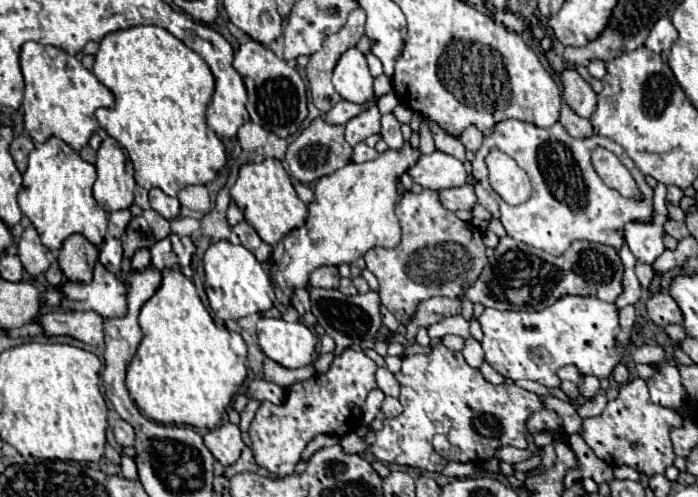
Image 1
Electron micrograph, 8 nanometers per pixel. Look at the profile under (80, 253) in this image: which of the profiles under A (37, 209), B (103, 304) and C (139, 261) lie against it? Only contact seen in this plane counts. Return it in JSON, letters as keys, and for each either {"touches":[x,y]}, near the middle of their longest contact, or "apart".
{"A":{"touches":[82,235]},"B":{"touches":[78,282]},"C":"apart"}

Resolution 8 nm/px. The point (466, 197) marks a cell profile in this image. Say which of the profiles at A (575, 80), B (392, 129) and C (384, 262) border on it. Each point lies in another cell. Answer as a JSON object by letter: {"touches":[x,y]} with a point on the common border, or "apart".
{"A":"apart","B":"apart","C":{"touches":[443,205]}}

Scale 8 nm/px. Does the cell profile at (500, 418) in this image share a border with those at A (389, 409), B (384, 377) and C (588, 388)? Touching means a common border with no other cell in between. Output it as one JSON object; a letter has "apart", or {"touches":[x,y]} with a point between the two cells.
{"A":{"touches":[400,414]},"B":{"touches":[399,385]},"C":"apart"}

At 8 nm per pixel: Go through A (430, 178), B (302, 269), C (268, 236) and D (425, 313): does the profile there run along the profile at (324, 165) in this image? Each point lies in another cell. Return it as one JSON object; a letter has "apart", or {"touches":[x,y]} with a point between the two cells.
{"A":"apart","B":{"touches":[330,173]},"C":{"touches":[288,170]},"D":"apart"}

